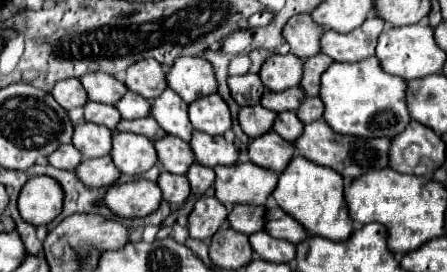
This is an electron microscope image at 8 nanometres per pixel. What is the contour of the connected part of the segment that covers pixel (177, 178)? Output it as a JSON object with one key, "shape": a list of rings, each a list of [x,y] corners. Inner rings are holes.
{"shape":[[[164,171],[158,177],[158,187],[162,189],[162,195],[170,205],[182,205],[190,195],[190,181],[186,175],[174,175]]]}

